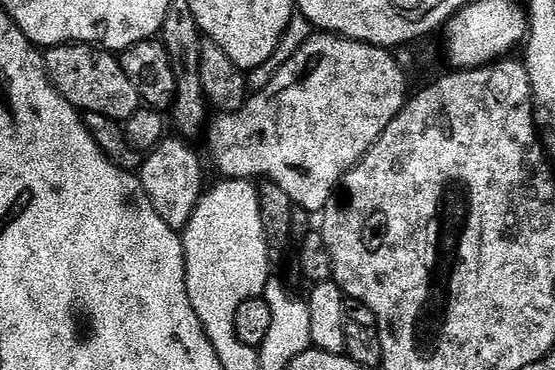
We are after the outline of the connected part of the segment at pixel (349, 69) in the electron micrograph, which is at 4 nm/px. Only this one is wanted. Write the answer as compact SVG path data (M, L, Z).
M325 33L315 34L314 43L306 43L278 72L274 75L274 83L270 83L266 87L266 91L262 91L258 95L258 99L251 98L247 106L243 107L240 113L222 113L217 117L218 123L211 122L208 127L208 135L210 131L210 159L214 163L218 163L218 167L228 179L249 179L273 181L276 185L280 185L284 189L284 193L290 195L290 200L295 205L304 205L310 213L321 212L324 205L329 202L335 194L334 186L339 186L346 173L354 164L362 159L364 152L371 147L373 143L380 137L380 133L384 133L386 125L393 121L395 115L401 113L404 106L404 100L407 98L406 79L402 76L404 71L403 64L399 63L397 58L389 50L379 49L368 45L367 43L352 43L346 40L342 35L327 35Z

